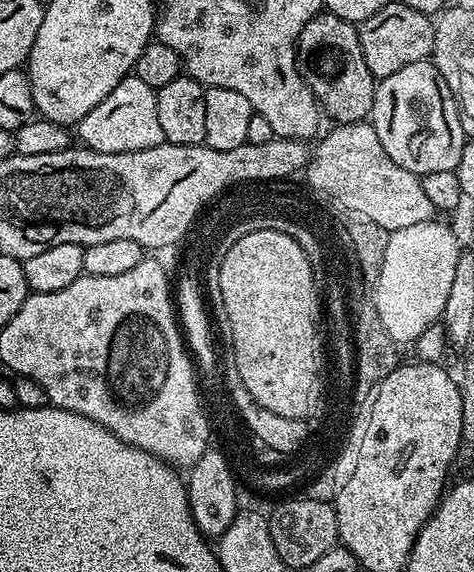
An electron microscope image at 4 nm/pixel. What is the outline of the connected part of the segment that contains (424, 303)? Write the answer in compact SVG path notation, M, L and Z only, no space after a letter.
M437 219L416 222L416 226L391 232L388 250L384 250L384 270L380 270L373 297L384 330L400 346L409 345L441 317L458 273L458 240L448 225L438 223Z

